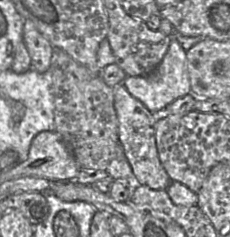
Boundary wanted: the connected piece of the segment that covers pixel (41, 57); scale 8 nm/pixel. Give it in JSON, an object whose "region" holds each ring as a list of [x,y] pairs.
{"region":[[[30,20],[23,23],[23,43],[31,59],[31,69],[45,73],[51,66],[54,47]]]}

